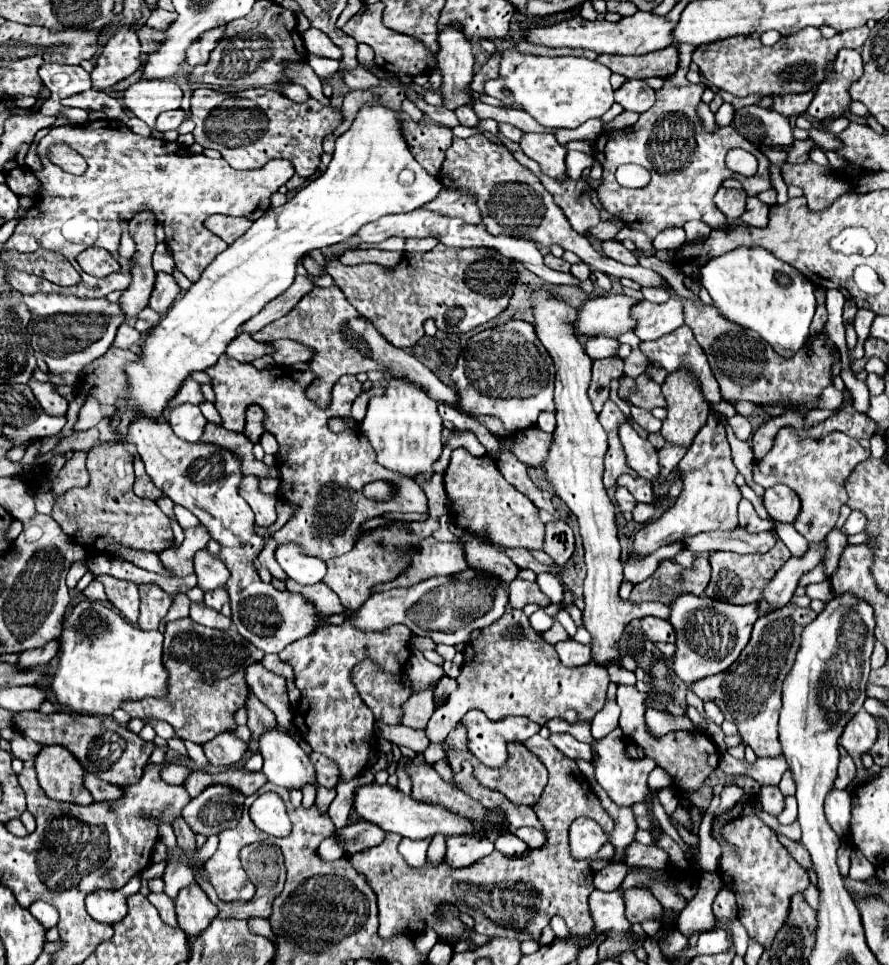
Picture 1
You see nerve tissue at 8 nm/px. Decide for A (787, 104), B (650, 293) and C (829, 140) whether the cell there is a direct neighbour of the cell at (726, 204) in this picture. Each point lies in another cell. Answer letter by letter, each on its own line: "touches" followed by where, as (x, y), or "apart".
A: apart
B: apart
C: apart

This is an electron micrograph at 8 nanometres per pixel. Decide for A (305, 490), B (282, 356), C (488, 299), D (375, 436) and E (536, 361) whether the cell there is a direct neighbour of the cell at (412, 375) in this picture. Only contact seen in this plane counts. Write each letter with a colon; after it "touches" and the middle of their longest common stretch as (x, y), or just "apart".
A: touches (310, 384)
B: touches (299, 342)
C: touches (368, 320)
D: touches (418, 387)
E: touches (458, 399)

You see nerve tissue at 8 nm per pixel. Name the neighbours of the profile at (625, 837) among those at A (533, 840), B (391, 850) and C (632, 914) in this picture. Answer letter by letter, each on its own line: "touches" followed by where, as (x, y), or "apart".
A: apart
B: touches (603, 806)
C: apart

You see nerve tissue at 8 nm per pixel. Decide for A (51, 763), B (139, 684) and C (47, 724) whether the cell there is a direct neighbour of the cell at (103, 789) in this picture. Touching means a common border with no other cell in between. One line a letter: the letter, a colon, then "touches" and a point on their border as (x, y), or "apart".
A: touches (87, 787)
B: apart
C: touches (104, 780)

